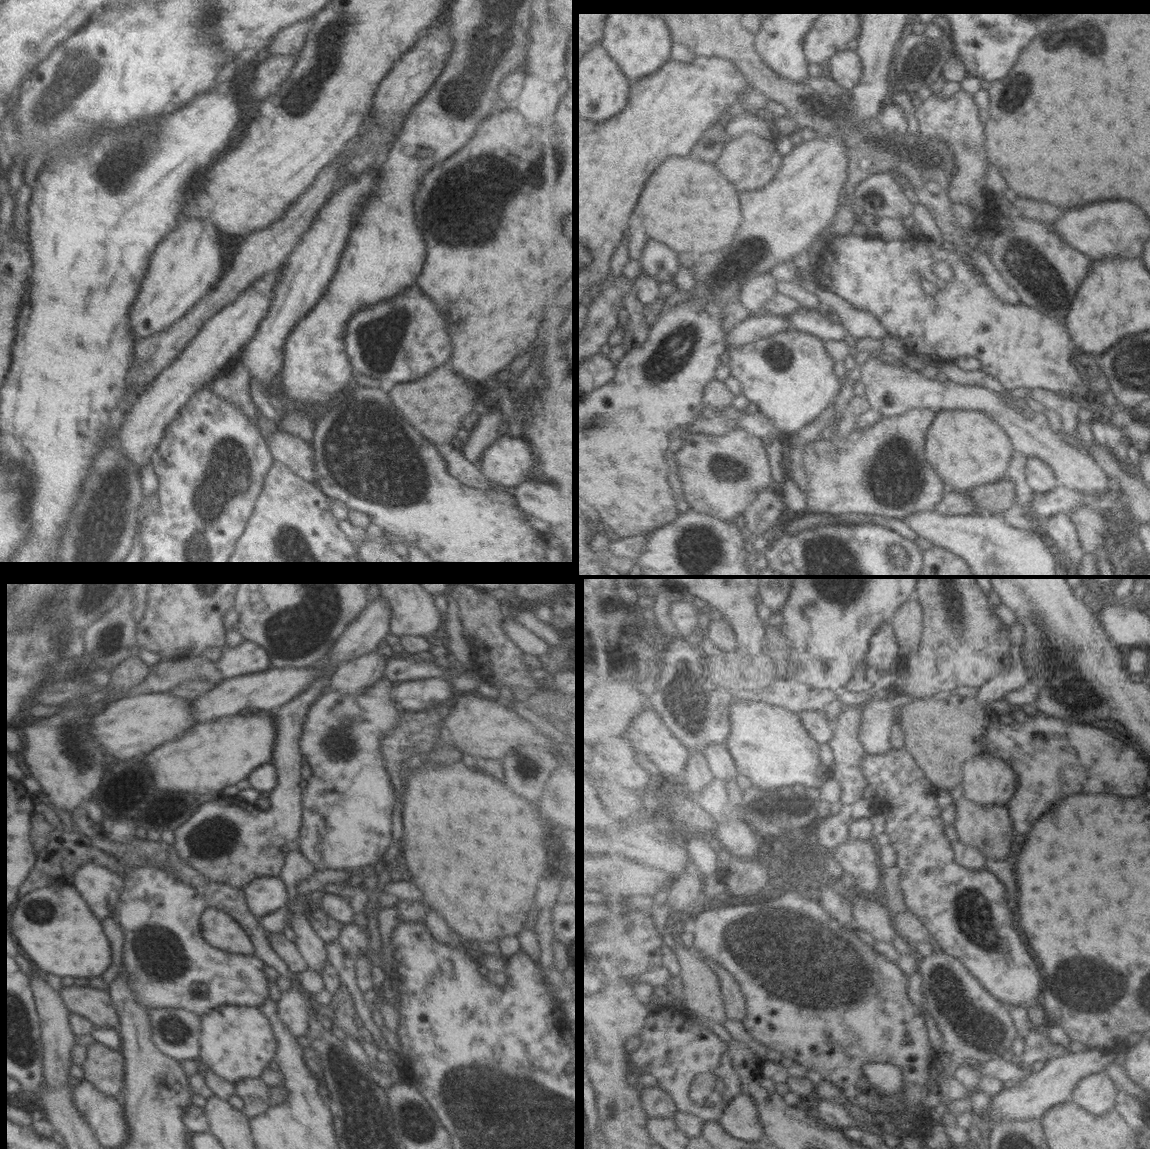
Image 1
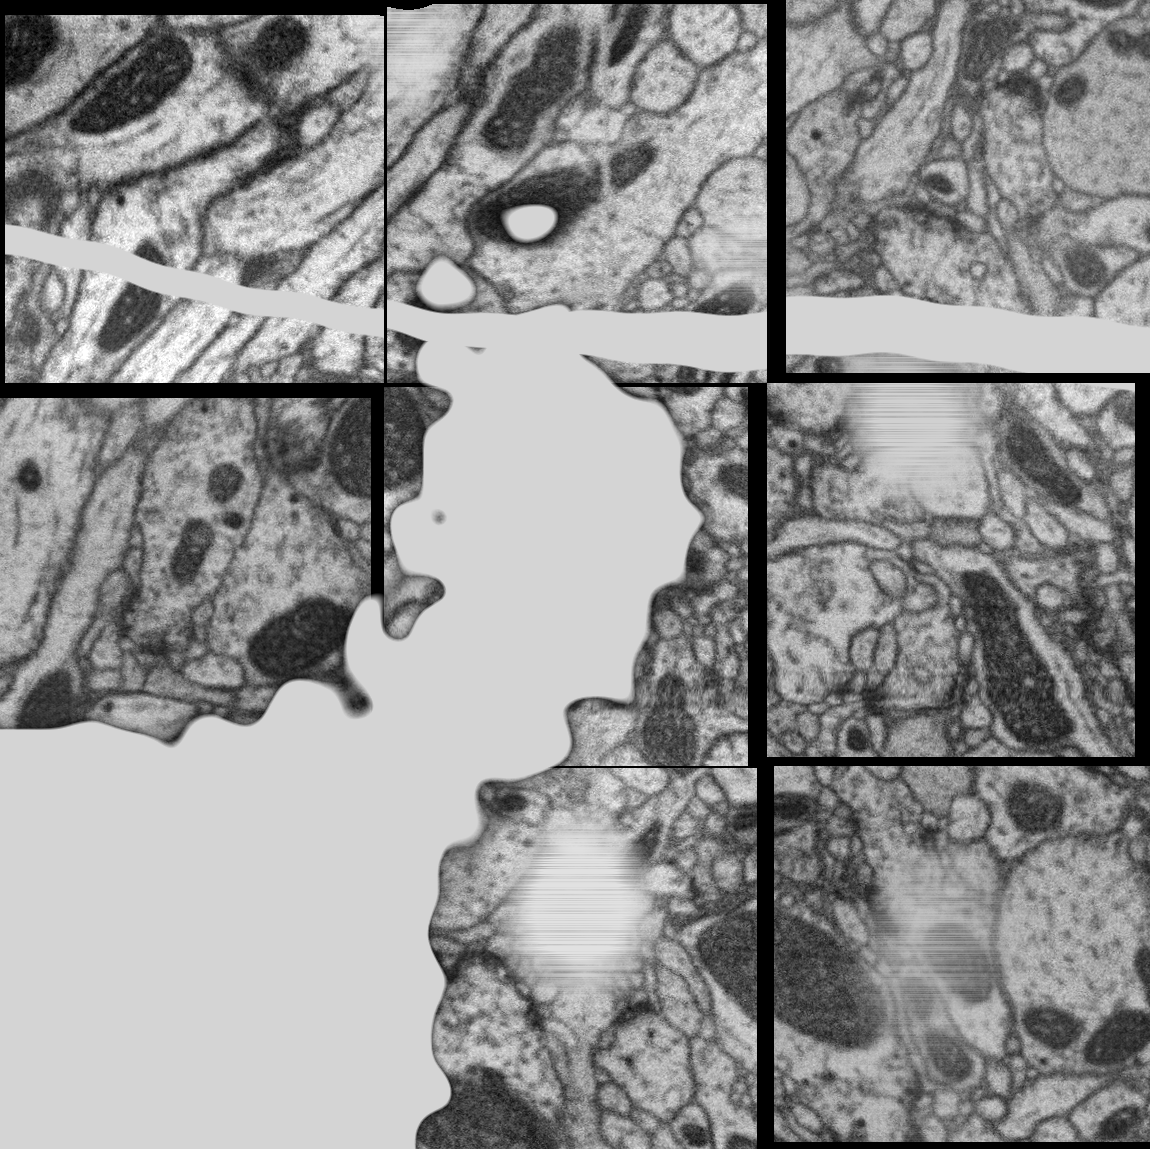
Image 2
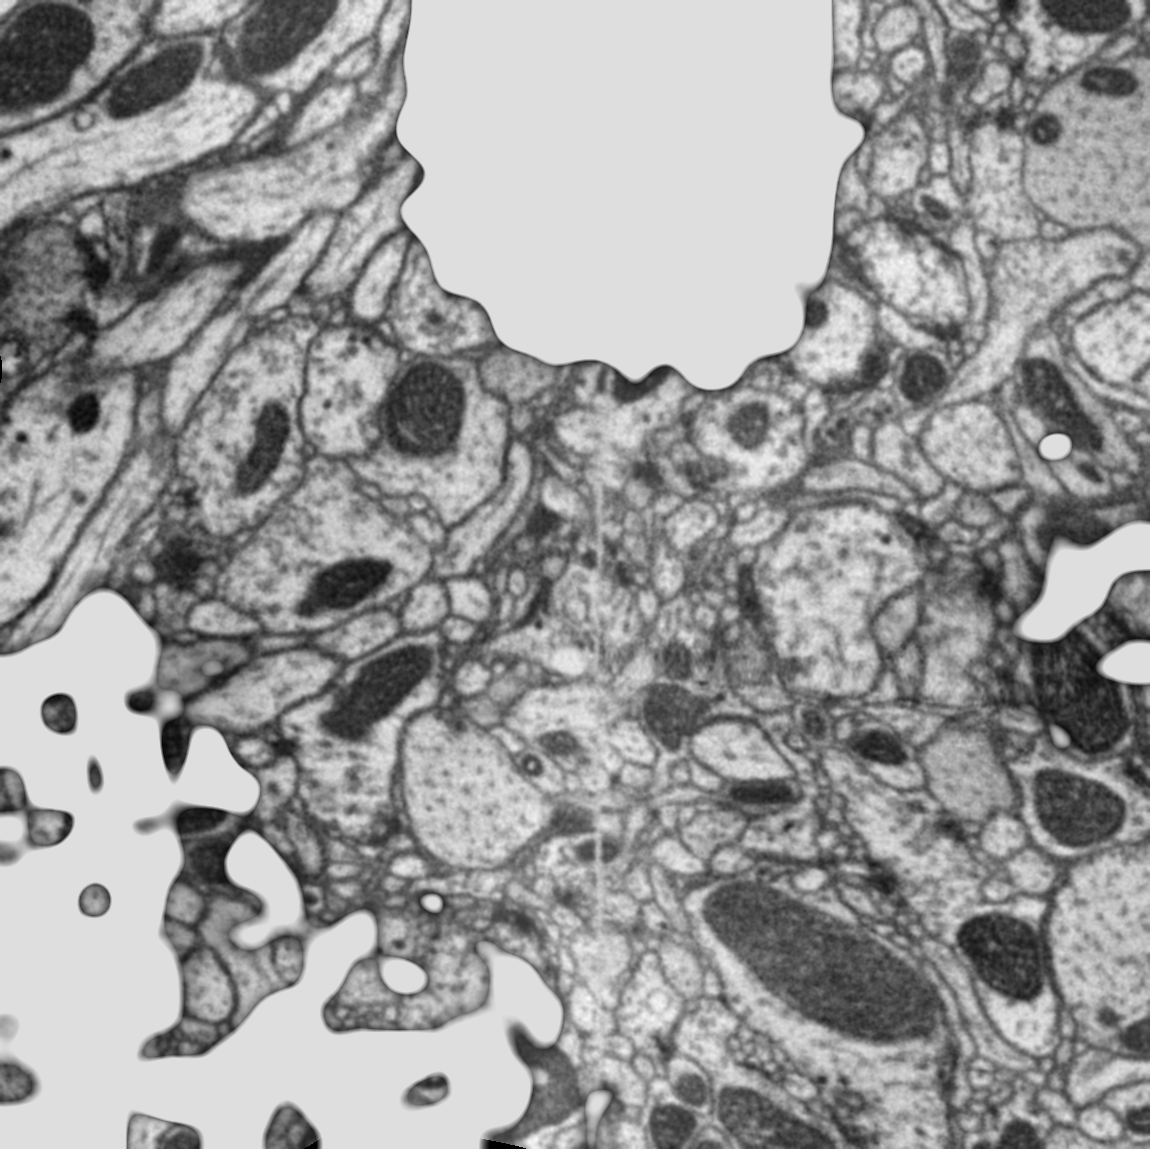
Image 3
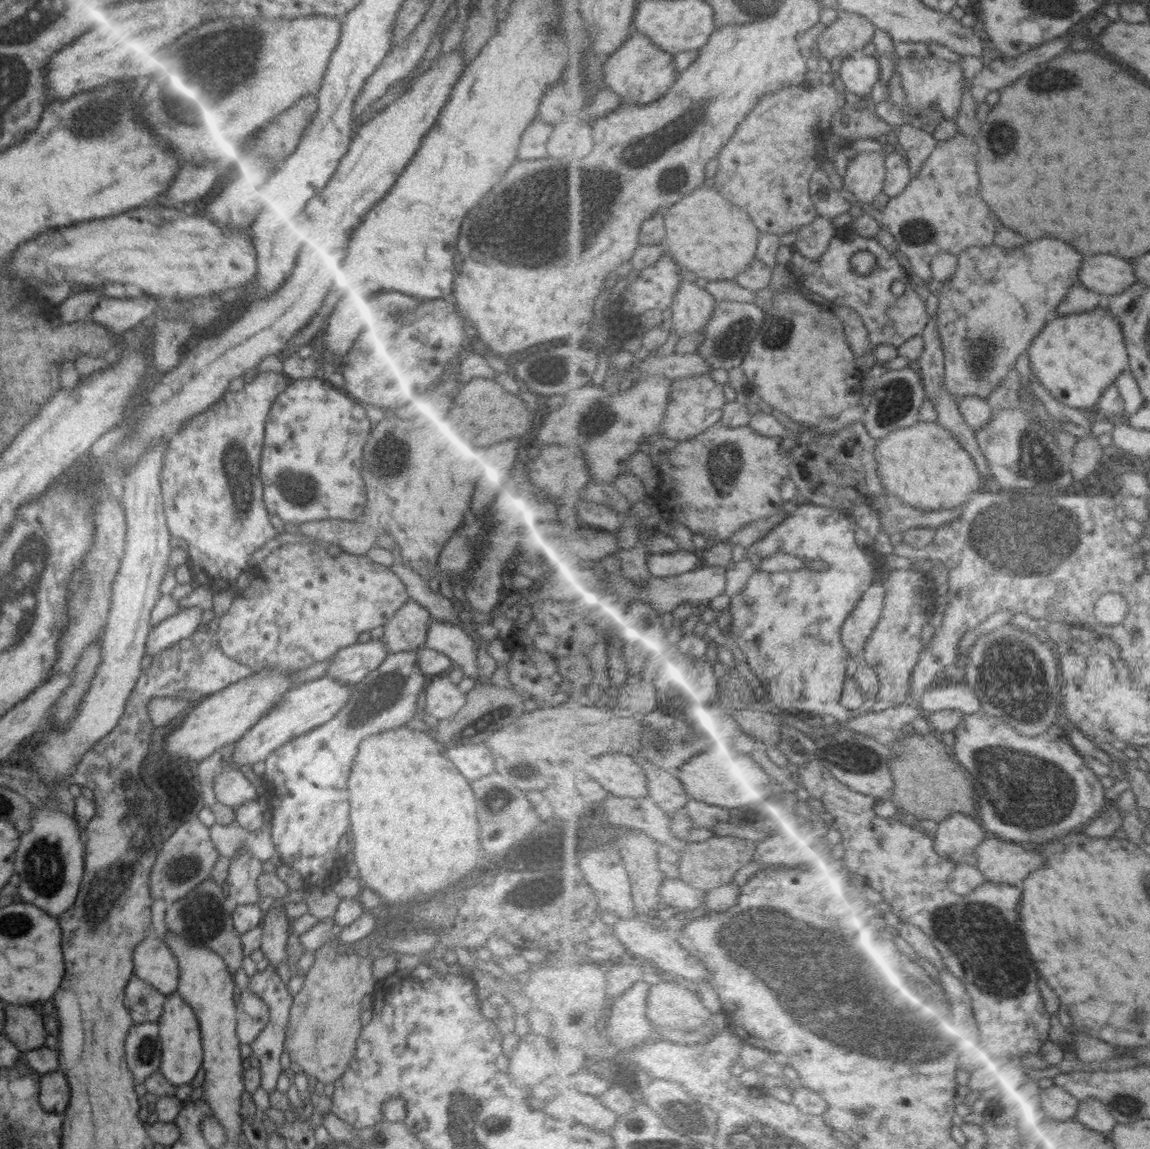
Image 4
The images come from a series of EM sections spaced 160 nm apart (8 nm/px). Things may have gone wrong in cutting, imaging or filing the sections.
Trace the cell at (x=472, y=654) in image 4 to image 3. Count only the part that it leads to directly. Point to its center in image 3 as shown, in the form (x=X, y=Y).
(x=469, y=598)

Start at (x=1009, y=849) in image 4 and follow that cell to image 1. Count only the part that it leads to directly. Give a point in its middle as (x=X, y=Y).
(x=989, y=828)

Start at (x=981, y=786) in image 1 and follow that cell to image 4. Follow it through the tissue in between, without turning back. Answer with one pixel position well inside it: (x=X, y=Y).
(x=958, y=836)

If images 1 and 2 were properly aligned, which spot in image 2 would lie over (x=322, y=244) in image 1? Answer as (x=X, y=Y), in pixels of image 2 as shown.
(x=368, y=252)

